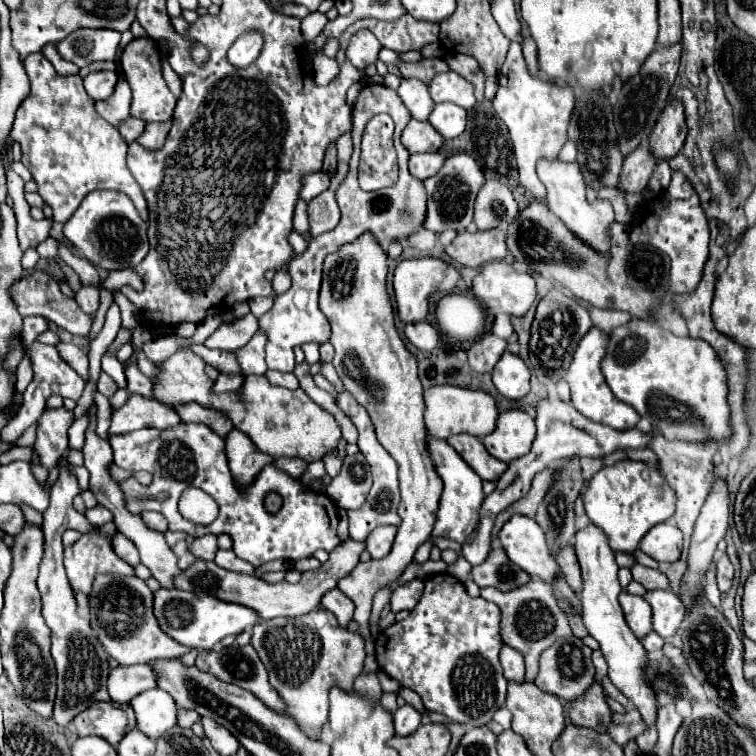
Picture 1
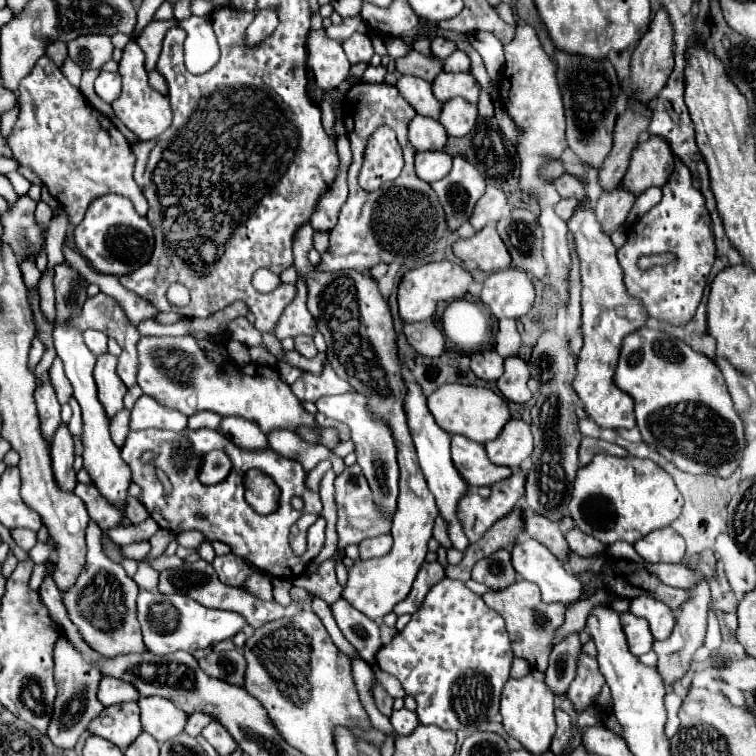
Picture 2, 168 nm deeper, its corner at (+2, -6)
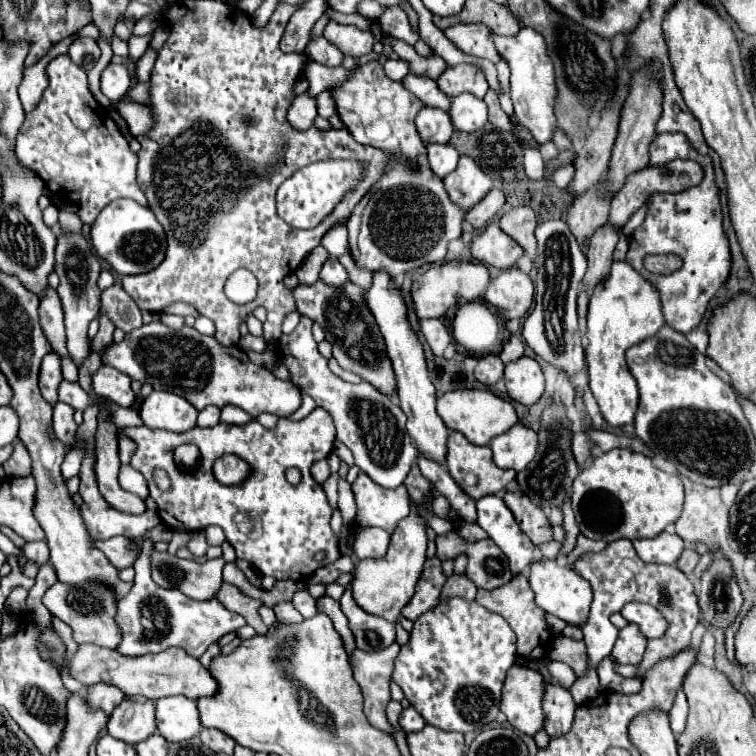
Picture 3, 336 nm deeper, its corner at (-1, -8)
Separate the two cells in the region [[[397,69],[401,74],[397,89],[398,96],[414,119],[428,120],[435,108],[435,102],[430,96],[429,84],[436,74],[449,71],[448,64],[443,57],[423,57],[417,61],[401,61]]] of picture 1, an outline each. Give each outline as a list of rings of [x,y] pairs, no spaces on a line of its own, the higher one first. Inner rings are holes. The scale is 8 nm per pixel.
[[[443,57],[421,58],[421,60],[404,62],[397,65],[401,78],[417,79],[429,85],[432,78],[441,72],[448,72],[449,66]]]
[[[401,78],[397,94],[416,120],[428,120],[435,108],[435,102],[430,96],[429,85],[420,80]]]

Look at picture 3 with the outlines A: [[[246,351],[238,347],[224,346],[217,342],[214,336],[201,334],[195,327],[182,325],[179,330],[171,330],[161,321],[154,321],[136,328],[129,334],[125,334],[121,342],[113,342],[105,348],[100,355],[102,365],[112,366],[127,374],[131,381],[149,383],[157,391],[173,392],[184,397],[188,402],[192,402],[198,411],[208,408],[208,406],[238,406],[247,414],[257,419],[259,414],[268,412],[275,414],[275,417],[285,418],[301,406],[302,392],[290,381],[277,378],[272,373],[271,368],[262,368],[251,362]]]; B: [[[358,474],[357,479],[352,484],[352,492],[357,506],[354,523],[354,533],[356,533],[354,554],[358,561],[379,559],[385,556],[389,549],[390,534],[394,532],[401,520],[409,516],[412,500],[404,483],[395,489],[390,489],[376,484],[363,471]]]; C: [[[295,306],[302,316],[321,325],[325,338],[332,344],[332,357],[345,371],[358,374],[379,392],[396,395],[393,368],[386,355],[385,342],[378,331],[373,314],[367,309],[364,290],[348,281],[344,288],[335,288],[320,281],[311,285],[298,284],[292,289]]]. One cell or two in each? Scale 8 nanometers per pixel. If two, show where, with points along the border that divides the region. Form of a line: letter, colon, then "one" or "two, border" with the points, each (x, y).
A: one
B: two, border (356, 533), (363, 527), (375, 526), (384, 529), (389, 535)
C: one

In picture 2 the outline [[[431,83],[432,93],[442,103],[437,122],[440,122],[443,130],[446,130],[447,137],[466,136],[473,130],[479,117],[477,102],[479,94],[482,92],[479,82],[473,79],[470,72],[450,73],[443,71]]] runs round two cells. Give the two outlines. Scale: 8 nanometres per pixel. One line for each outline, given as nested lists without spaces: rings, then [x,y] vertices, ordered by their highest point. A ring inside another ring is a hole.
[[[440,72],[432,82],[432,93],[440,103],[449,102],[452,98],[464,98],[470,104],[477,105],[481,87],[473,79],[470,72],[450,73]]]
[[[456,97],[442,103],[437,122],[442,124],[447,137],[461,137],[473,130],[478,117],[477,105],[470,104],[464,98]]]

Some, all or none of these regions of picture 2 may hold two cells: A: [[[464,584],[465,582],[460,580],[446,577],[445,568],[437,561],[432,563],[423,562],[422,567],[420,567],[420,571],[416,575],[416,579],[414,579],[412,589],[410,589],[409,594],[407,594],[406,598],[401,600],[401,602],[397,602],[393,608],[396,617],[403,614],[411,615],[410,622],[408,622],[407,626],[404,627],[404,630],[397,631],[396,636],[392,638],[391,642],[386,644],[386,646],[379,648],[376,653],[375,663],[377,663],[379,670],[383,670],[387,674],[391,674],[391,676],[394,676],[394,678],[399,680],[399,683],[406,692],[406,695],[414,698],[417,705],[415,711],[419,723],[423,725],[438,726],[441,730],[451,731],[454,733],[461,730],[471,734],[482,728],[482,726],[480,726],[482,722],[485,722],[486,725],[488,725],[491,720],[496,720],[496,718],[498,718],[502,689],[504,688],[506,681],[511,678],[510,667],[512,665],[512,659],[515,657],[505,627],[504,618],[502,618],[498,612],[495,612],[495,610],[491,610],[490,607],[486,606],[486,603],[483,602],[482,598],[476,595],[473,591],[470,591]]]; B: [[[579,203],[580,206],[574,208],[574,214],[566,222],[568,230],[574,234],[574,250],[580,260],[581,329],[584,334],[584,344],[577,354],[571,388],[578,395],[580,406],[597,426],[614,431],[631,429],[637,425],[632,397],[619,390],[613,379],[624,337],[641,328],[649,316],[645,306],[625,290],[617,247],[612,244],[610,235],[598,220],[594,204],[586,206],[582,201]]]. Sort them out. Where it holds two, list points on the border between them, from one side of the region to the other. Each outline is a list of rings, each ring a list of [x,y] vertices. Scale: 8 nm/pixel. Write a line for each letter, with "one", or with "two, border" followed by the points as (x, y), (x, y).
A: two, border (445, 577), (440, 579), (425, 594), (421, 604), (411, 615)
B: one

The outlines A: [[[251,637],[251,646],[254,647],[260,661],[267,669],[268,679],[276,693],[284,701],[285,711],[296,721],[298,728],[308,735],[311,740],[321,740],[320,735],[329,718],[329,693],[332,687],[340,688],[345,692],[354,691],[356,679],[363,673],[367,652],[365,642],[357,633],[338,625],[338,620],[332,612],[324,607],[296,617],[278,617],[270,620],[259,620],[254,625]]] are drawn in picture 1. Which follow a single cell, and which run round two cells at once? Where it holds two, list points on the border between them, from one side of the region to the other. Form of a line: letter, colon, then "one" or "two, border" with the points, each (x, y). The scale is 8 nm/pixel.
A: one

